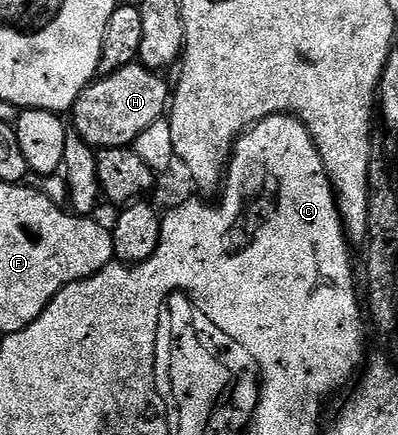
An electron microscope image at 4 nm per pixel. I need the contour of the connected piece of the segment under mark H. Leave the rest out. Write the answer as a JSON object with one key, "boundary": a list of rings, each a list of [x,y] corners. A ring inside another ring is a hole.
{"boundary":[[[141,64],[120,68],[120,72],[107,78],[99,77],[76,100],[72,129],[95,151],[133,147],[140,134],[167,113],[172,86],[162,78],[159,71],[147,70]]]}

